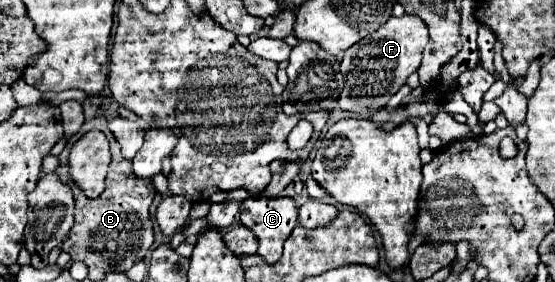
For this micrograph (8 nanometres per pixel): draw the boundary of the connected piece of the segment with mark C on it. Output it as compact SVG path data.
M247 197L241 203L241 225L257 237L257 255L261 255L265 263L277 263L283 243L297 225L295 201L289 197Z

